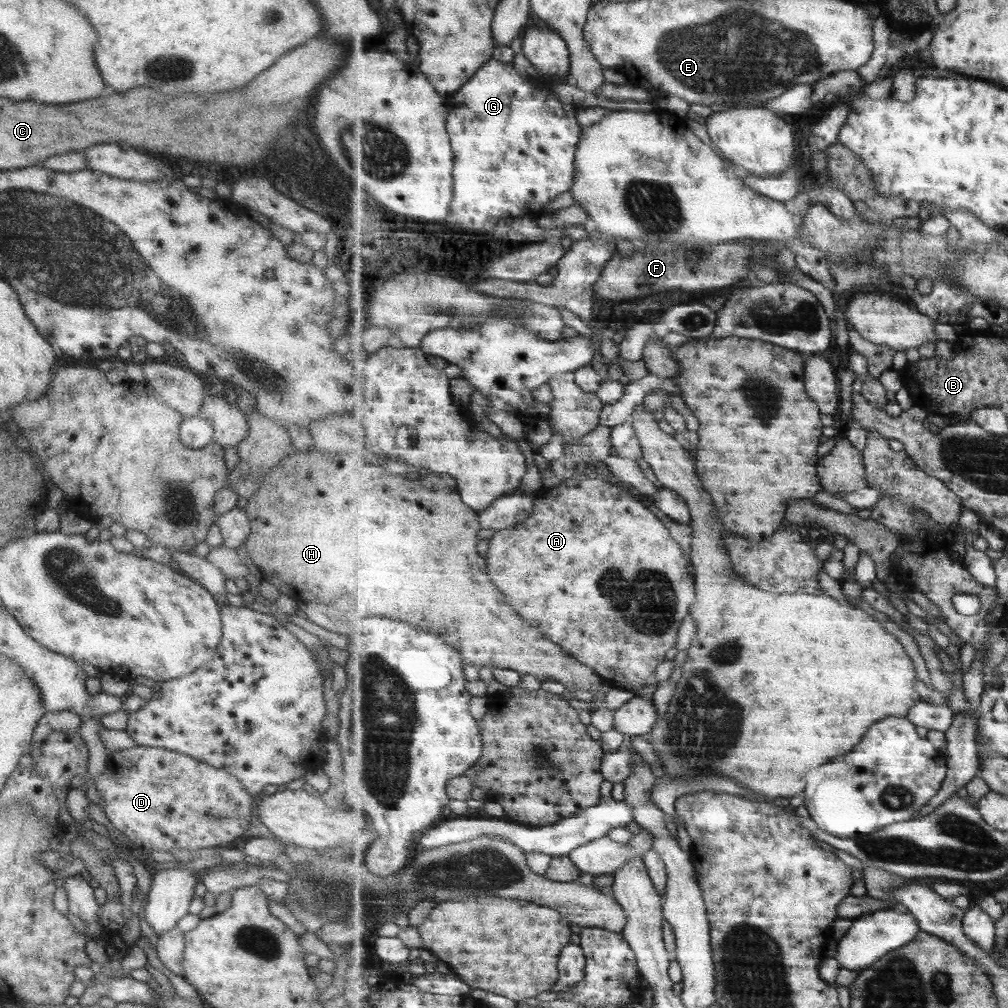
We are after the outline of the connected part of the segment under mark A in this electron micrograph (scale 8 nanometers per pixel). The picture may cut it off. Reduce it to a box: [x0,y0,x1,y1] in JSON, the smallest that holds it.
[488,477,698,694]

